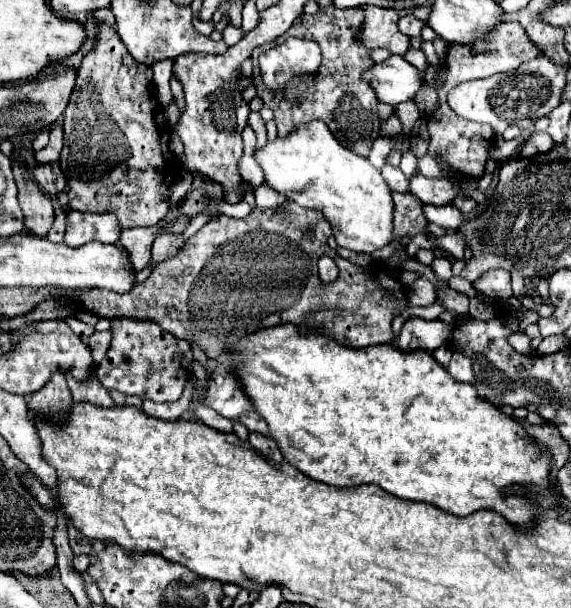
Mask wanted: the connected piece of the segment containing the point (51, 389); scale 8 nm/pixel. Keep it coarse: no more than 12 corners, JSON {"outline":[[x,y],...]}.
{"outline":[[53,373],[49,383],[29,397],[35,415],[57,421],[71,403],[65,375]]}

